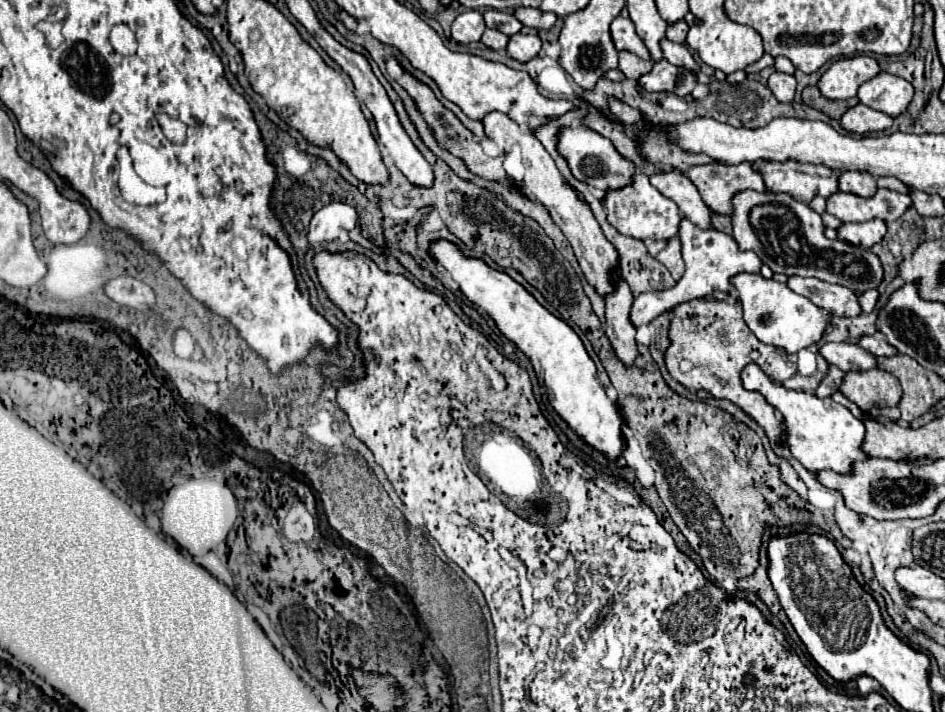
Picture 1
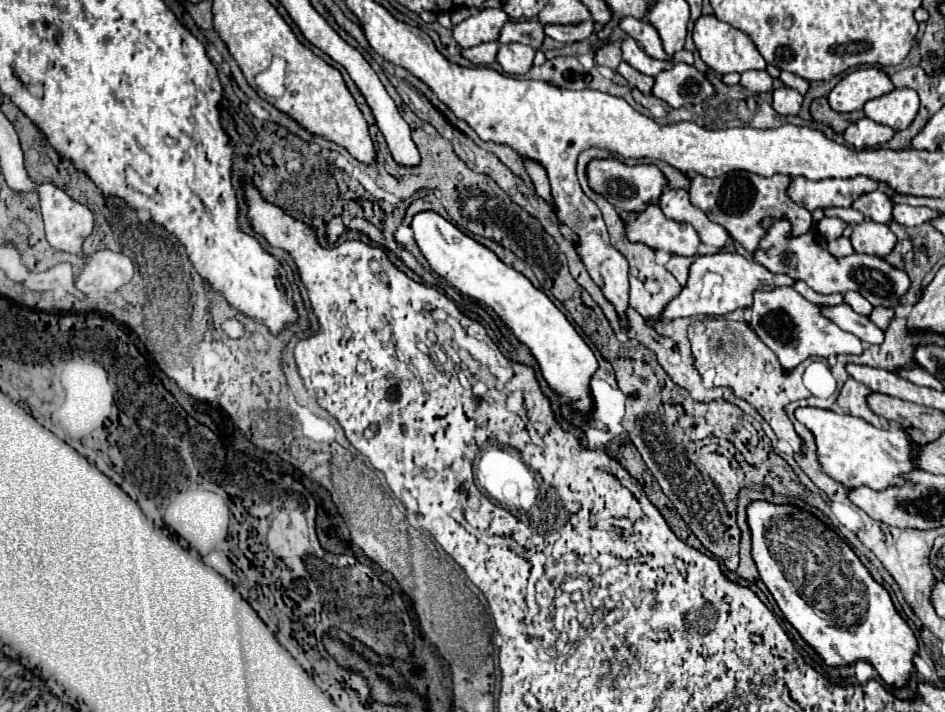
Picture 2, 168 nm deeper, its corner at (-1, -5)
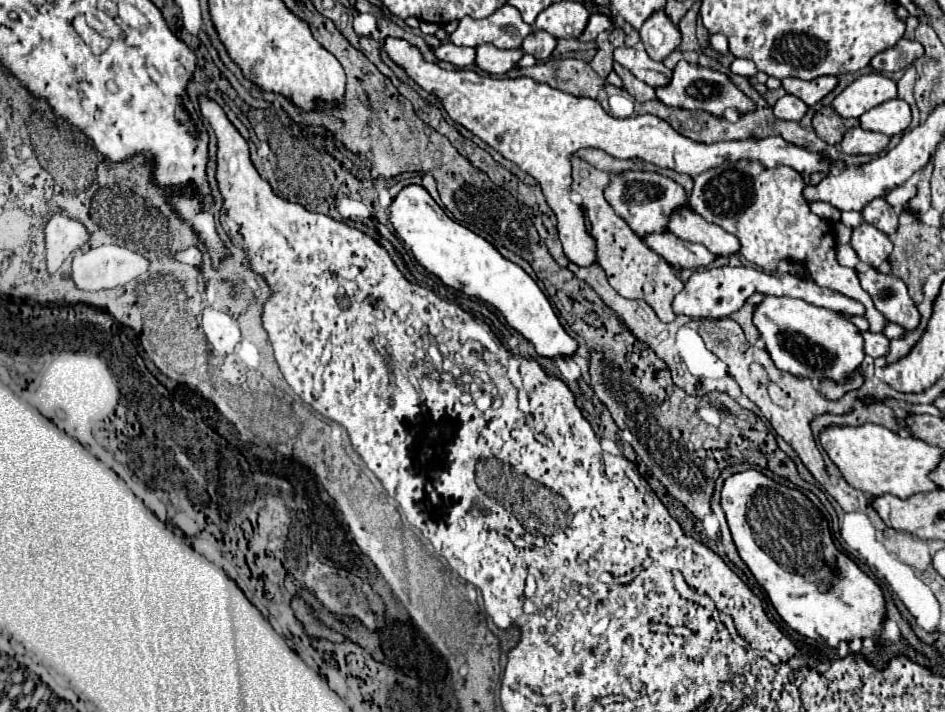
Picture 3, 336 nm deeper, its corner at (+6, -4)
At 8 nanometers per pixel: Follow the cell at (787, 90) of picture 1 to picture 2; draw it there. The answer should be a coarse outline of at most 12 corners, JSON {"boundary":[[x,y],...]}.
{"boundary":[[783,87],[773,91],[773,109],[779,115],[797,115],[803,95]]}

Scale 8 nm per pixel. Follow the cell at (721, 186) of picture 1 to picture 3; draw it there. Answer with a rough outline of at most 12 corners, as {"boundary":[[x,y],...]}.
{"boundary":[[724,162],[694,178],[688,204],[740,240],[762,270],[806,264],[818,286],[886,318],[832,226],[812,214],[796,170]]}

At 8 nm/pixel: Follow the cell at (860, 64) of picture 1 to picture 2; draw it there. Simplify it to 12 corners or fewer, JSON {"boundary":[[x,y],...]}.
{"boundary":[[879,67],[847,73],[829,93],[835,111],[863,109],[895,85]]}

